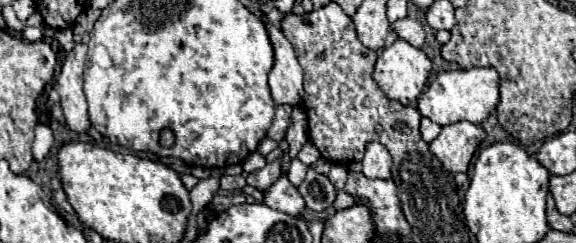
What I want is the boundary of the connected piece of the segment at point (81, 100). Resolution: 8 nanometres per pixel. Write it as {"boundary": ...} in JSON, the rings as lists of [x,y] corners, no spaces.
{"boundary":[[[76,44],[76,48],[66,54],[62,72],[56,80],[56,90],[62,98],[66,126],[78,134],[86,134],[90,128],[88,102],[82,92],[82,74],[86,68],[86,52],[88,52],[86,44]]]}

